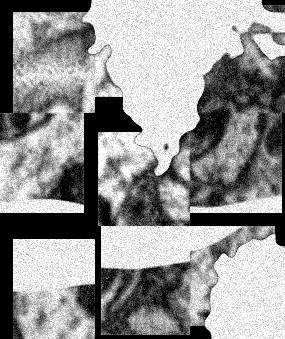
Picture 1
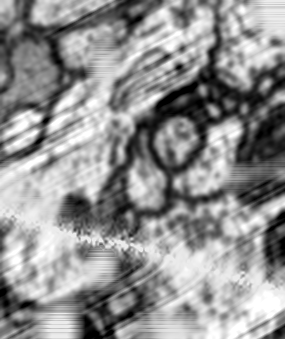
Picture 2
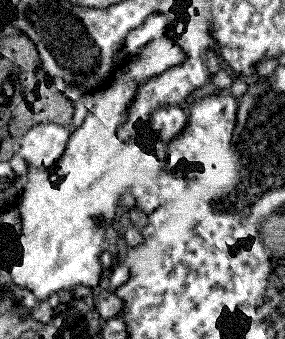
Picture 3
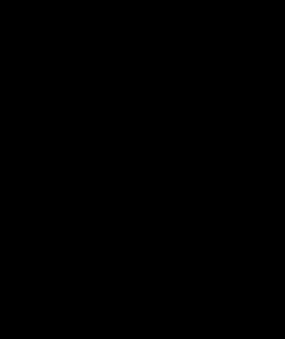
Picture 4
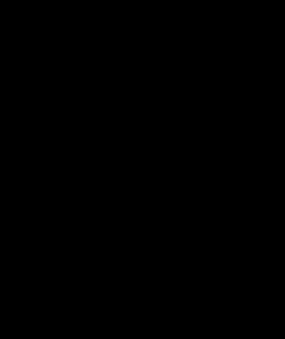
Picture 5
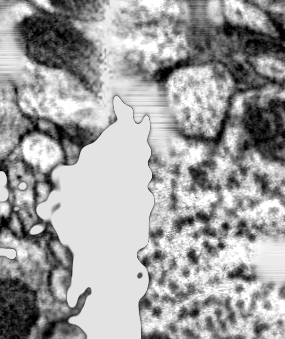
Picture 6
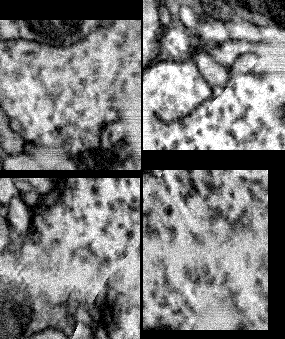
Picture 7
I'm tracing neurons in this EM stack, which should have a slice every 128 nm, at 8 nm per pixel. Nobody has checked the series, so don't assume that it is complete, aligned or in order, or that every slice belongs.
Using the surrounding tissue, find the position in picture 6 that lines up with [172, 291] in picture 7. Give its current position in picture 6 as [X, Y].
[169, 301]

